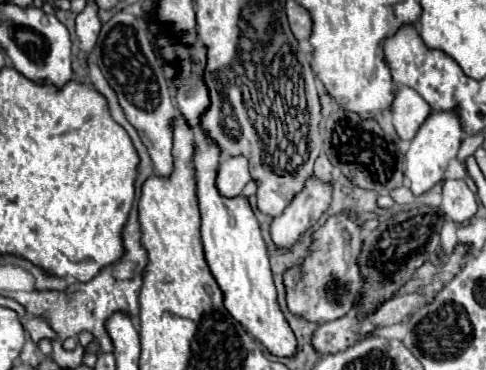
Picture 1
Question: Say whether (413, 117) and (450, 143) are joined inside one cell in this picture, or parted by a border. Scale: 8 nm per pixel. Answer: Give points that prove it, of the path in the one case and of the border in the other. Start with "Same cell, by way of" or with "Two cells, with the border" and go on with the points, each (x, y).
Two cells, with the border (407, 144), (416, 136), (416, 133), (418, 132), (420, 125), (424, 123), (424, 121), (428, 118), (428, 115), (433, 110)

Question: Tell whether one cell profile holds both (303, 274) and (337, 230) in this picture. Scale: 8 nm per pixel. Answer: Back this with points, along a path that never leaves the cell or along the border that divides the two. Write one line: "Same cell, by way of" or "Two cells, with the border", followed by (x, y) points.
Same cell, by way of (310, 281), (325, 272)

